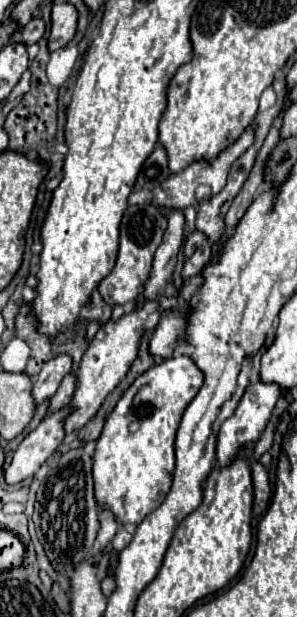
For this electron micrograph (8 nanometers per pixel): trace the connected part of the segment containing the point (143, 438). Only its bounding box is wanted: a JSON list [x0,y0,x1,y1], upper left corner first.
[94,357,202,525]

